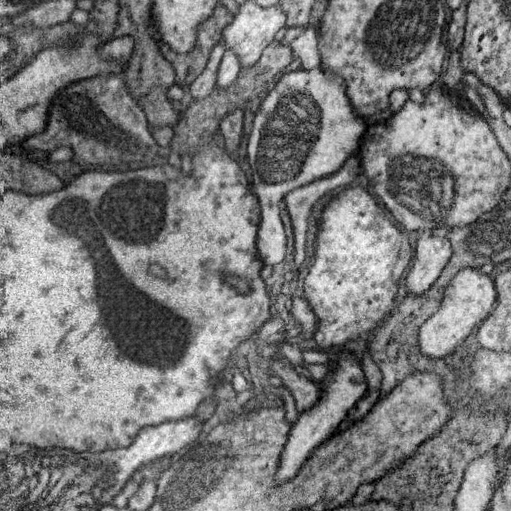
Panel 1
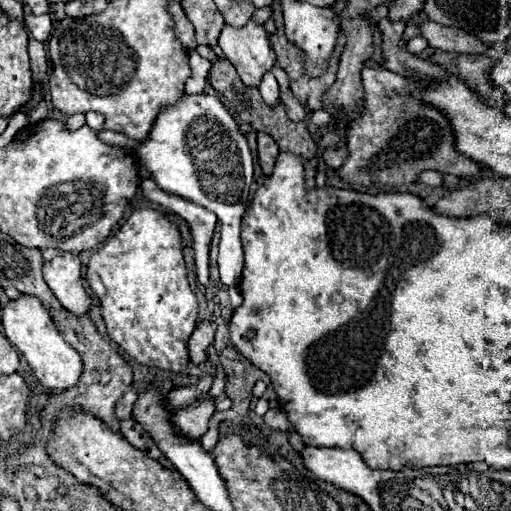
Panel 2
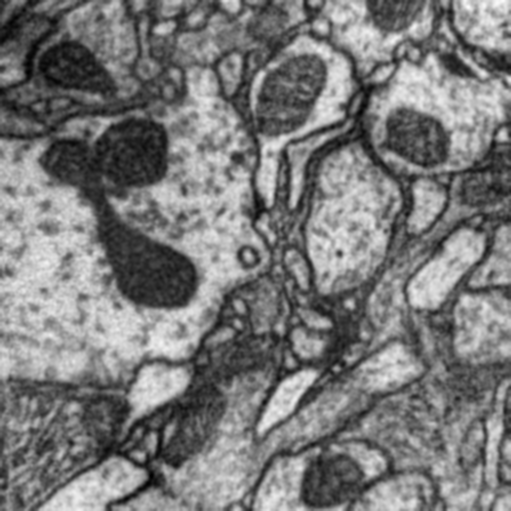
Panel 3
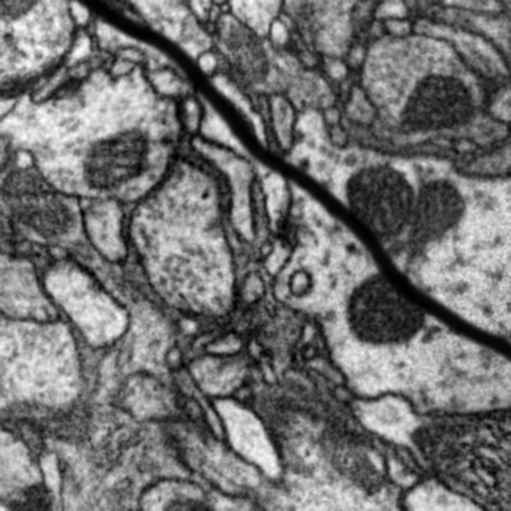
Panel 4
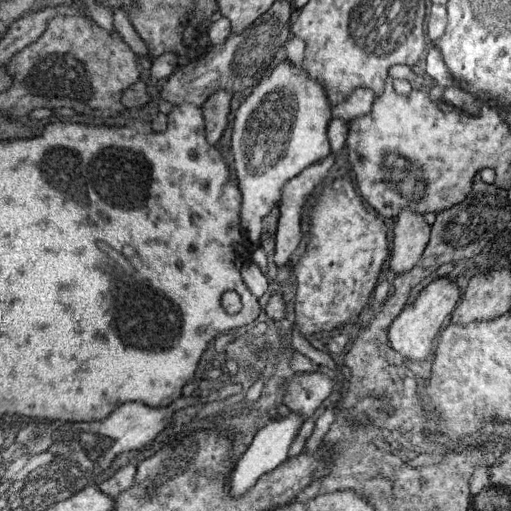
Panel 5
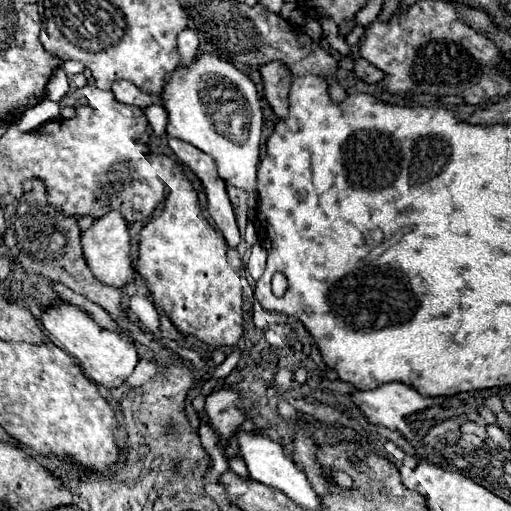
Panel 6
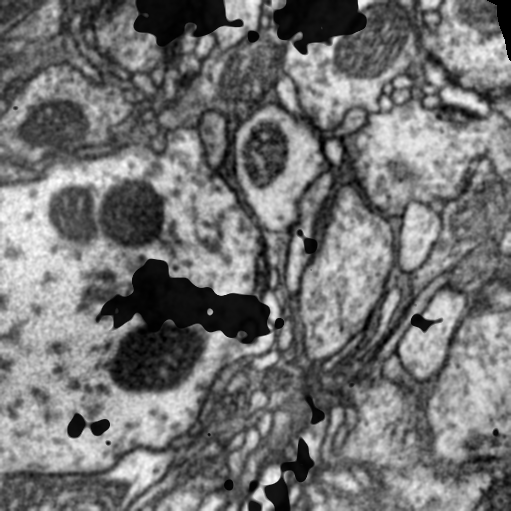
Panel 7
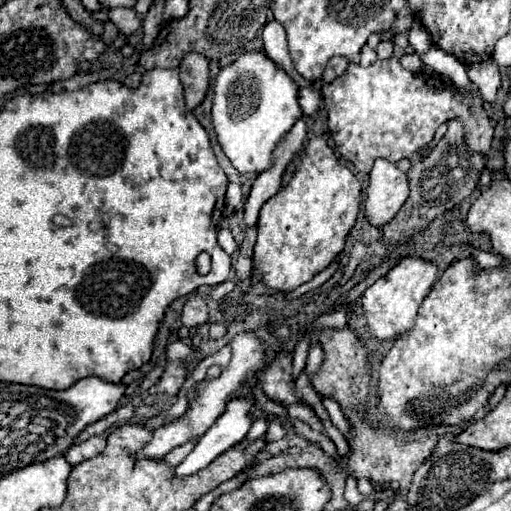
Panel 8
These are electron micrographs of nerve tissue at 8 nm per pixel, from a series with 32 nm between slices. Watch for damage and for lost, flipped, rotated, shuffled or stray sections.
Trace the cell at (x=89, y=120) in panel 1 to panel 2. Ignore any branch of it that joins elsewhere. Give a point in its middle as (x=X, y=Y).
(x=396, y=138)

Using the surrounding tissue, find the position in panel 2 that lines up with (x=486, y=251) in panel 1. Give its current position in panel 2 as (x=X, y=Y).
(x=8, y=274)

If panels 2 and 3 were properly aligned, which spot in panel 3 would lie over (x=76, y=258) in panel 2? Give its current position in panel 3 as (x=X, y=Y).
(x=414, y=184)

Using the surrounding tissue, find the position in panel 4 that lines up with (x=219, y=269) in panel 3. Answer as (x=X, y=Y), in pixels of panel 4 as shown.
(x=329, y=296)

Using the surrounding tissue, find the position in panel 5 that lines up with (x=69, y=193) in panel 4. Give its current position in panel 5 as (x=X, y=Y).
(x=444, y=210)

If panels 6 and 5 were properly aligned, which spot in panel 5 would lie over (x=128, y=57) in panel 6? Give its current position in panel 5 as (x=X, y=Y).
(x=351, y=62)

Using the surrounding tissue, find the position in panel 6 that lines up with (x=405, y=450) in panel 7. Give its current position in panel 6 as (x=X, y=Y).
(x=141, y=451)

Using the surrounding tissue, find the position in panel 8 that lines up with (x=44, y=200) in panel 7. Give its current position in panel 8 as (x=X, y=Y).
(x=6, y=136)

